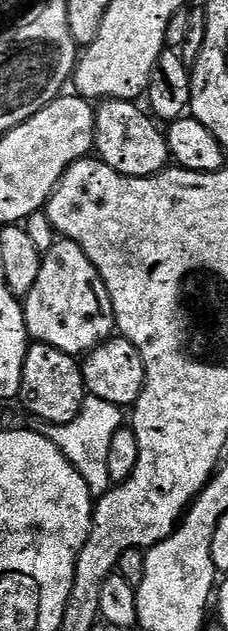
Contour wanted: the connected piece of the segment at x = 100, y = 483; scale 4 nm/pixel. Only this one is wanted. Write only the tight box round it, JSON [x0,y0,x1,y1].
[46,395,125,498]

